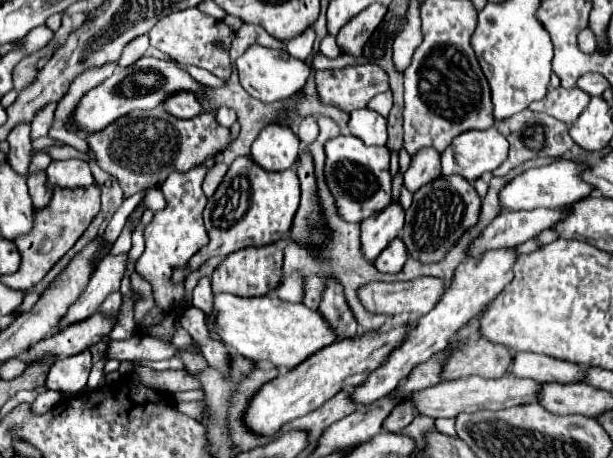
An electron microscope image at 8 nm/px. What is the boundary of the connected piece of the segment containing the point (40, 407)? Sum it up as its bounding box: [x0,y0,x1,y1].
[31,390,62,415]

